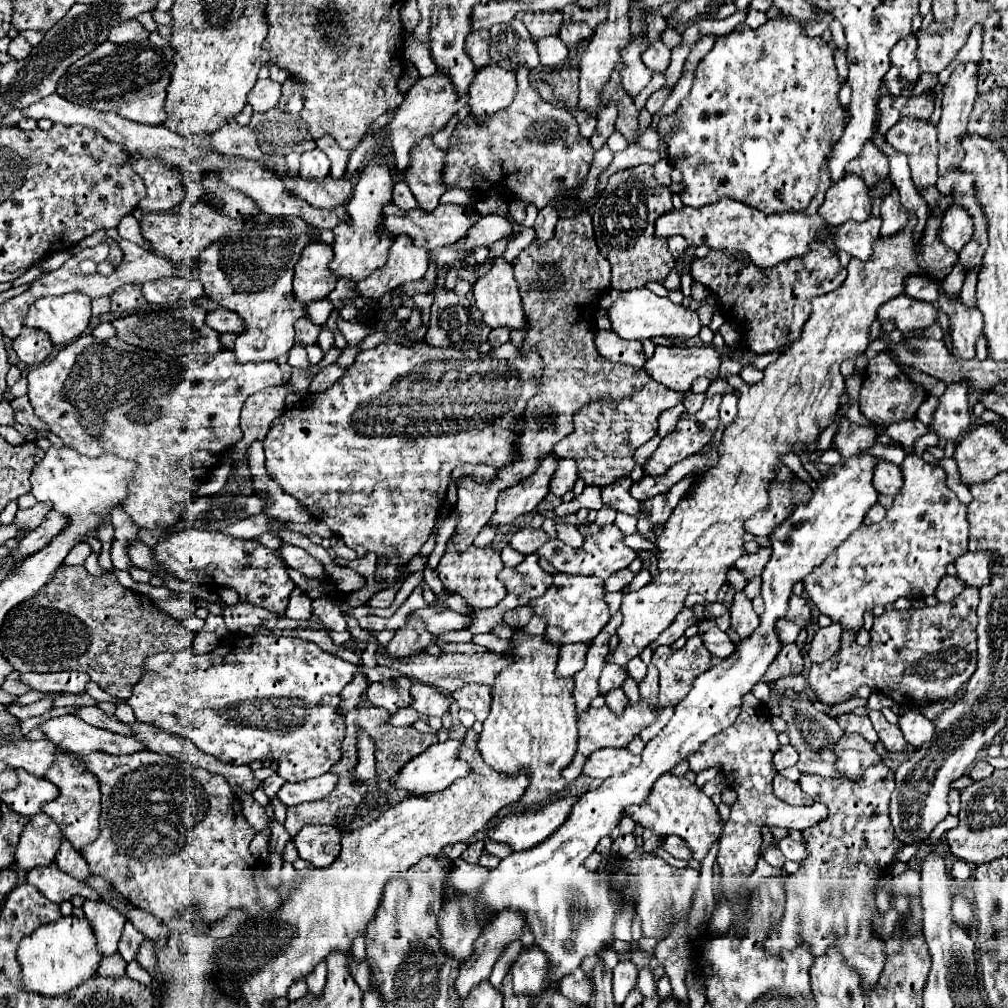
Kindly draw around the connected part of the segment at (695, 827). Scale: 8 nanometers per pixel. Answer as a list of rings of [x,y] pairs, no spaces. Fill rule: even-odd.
[[[664,773],[664,777],[660,777],[654,783],[654,787],[650,789],[650,797],[646,797],[646,801],[642,805],[626,807],[626,815],[630,815],[634,821],[640,821],[644,827],[652,825],[652,829],[656,833],[662,833],[662,835],[674,833],[674,835],[682,837],[688,843],[688,847],[692,849],[696,861],[702,861],[706,857],[708,849],[712,847],[712,843],[718,843],[718,837],[722,833],[720,815],[718,815],[718,809],[712,803],[712,799],[708,795],[704,795],[686,777],[676,777],[672,773]]]

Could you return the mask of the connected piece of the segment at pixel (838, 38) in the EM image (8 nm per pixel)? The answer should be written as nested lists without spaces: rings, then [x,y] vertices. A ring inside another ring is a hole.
[[[833,20],[829,26],[832,33],[833,42],[842,50],[847,51],[847,41],[844,35],[844,29],[838,20]]]

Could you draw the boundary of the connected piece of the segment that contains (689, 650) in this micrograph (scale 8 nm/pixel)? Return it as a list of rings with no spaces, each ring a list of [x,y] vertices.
[[[690,637],[680,651],[658,647],[652,663],[660,671],[660,707],[678,703],[692,689],[694,679],[712,667],[712,655],[704,649],[702,639]]]

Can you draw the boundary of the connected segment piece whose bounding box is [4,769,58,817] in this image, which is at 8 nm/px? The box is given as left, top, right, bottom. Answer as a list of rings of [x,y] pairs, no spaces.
[[[16,769],[16,775],[20,781],[18,787],[4,793],[4,803],[12,811],[32,817],[40,811],[42,803],[54,801],[54,797],[58,797],[58,789],[50,781],[42,777],[34,777],[24,769]]]

